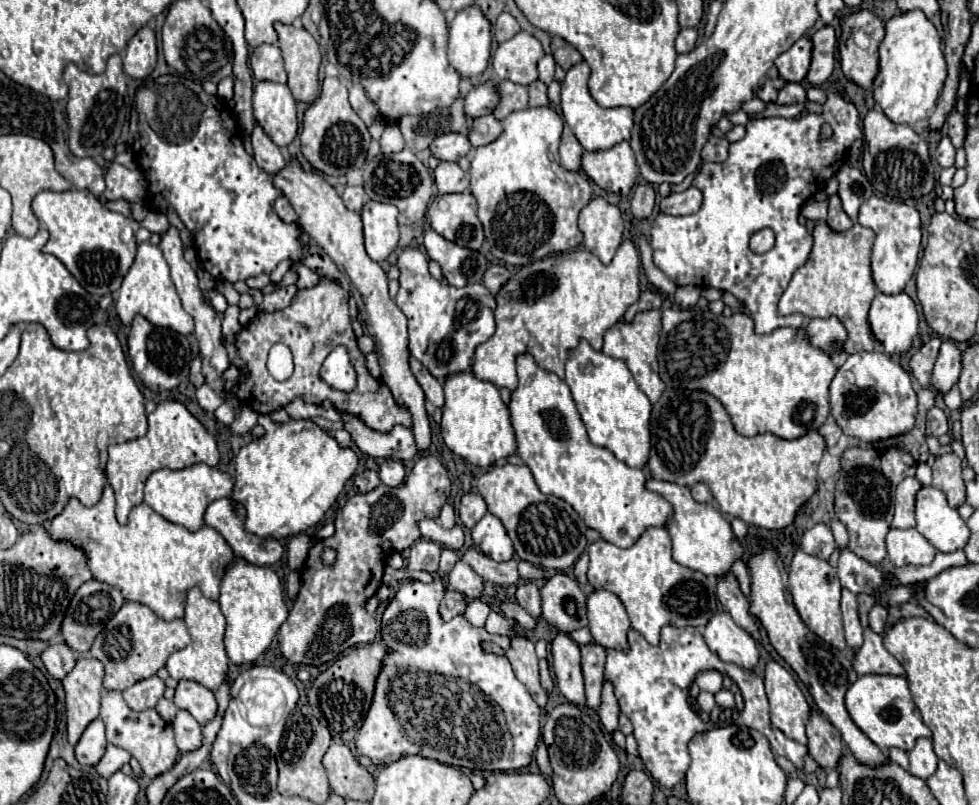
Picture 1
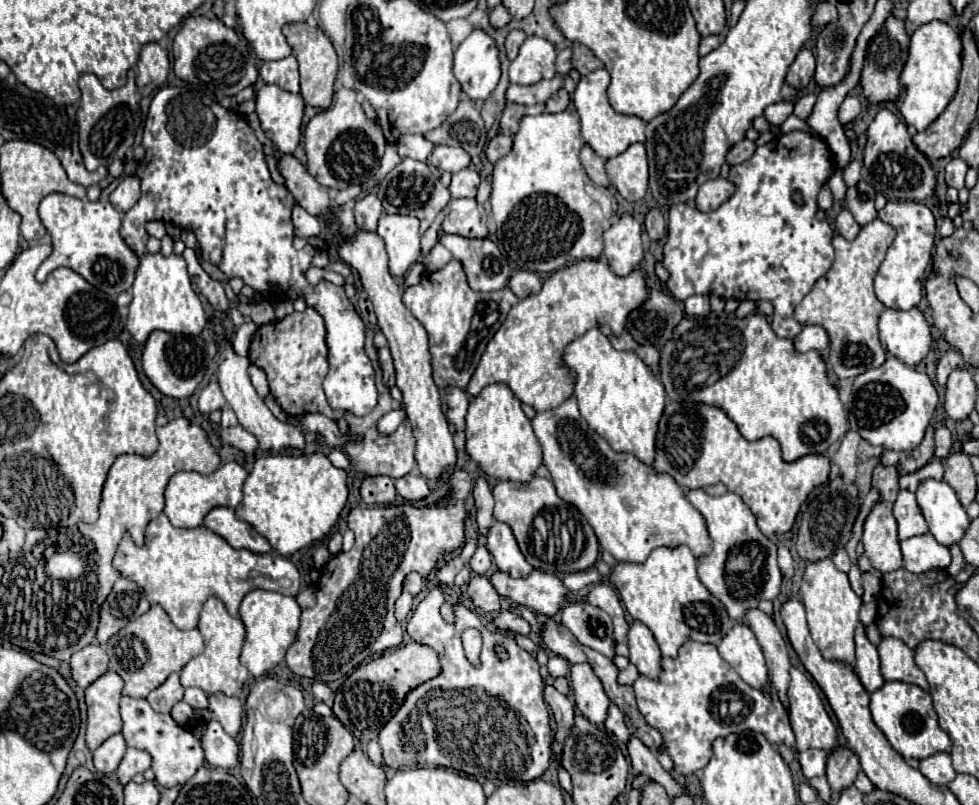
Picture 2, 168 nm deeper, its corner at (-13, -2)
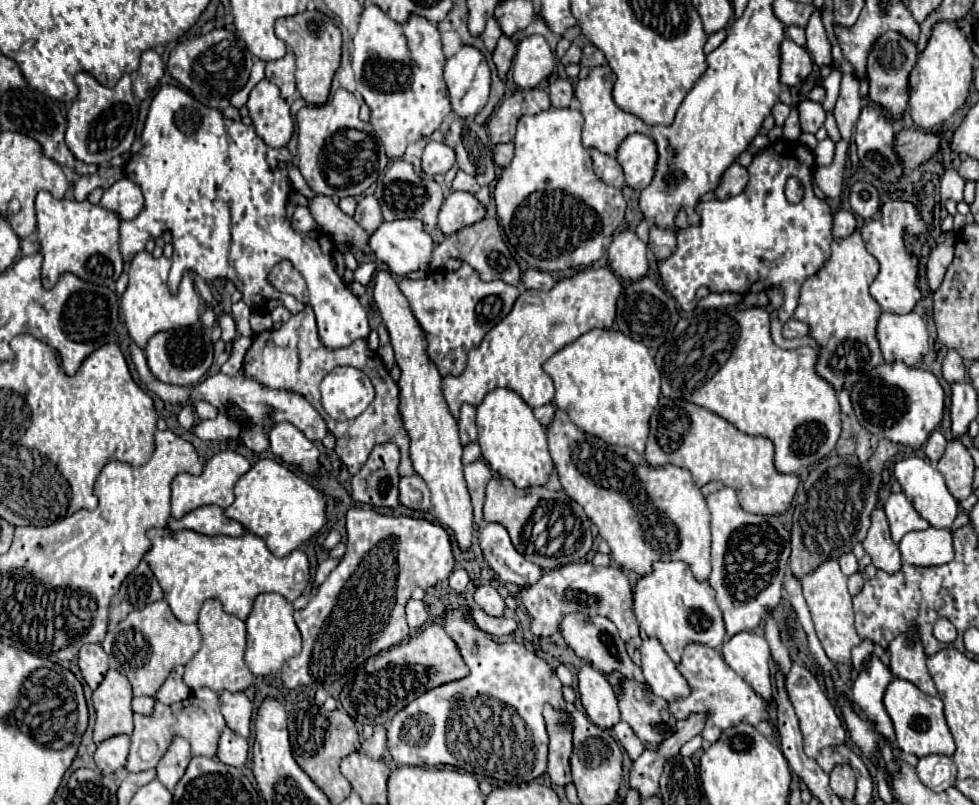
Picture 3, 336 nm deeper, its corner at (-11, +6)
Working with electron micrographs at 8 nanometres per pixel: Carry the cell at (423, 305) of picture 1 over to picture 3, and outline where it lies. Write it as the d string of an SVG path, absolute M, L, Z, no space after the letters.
M463 263L459 271L431 271L425 279L403 279L399 289L409 301L409 307L425 333L427 355L437 365L441 377L461 375L467 365L467 353L481 345L483 337L509 315L519 297L519 289L505 281L485 283L477 271Z

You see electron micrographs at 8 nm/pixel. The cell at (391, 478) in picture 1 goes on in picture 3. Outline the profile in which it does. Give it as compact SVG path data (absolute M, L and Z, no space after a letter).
M419 475L403 477L399 483L399 491L401 491L401 495L399 495L401 505L405 505L413 511L421 511L421 513L427 513L431 509L429 489Z

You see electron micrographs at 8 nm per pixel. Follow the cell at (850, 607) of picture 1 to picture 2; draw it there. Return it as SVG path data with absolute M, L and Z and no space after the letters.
M859 623L855 629L855 643L857 643L857 661L855 661L855 671L863 683L863 687L873 693L875 689L879 689L885 679L879 673L879 655L875 645L867 639L865 633L865 625Z

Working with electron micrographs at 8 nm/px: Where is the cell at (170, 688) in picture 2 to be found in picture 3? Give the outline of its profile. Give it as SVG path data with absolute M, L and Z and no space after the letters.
M179 665L177 671L171 671L171 675L167 677L167 681L163 683L163 687L159 689L159 693L155 695L161 703L171 705L171 703L179 703L183 699L189 697L189 687L183 683L183 667Z

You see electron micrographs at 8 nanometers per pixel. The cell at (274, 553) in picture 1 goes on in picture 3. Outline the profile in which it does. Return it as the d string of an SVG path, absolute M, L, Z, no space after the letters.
M207 505L207 507L199 507L193 509L191 513L187 513L181 519L169 519L167 521L167 529L169 531L179 531L179 529L191 529L195 533L207 535L207 537L219 537L219 535L229 535L229 537L239 537L245 533L243 525L227 519L223 515L223 509L217 505Z

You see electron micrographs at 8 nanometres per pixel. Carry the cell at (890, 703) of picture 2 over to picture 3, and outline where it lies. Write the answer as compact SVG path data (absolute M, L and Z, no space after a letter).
M893 679L885 691L885 709L889 717L893 719L897 743L903 753L911 753L915 757L925 755L947 755L951 757L955 753L955 741L947 727L945 713L943 713L943 701L939 697L925 695L919 691L913 683L905 679Z

